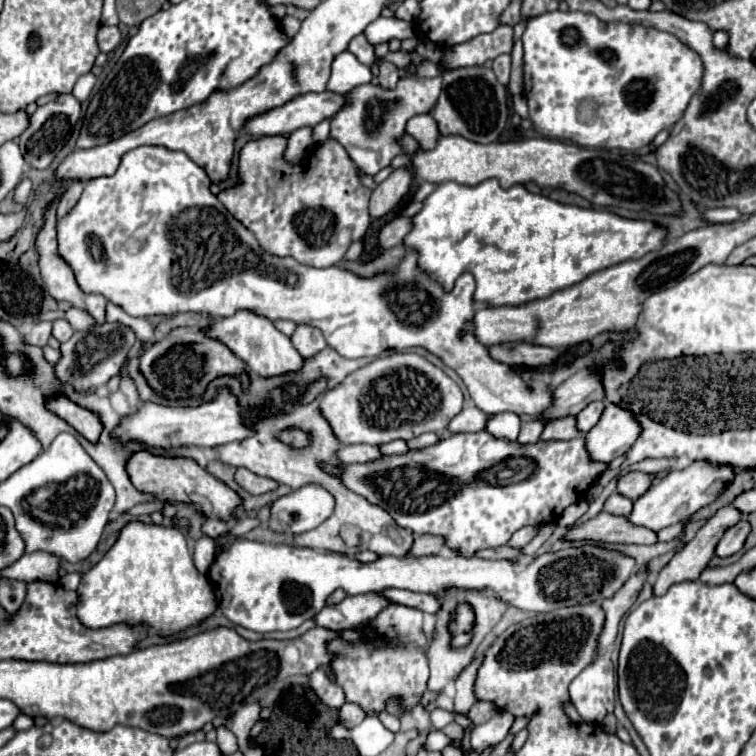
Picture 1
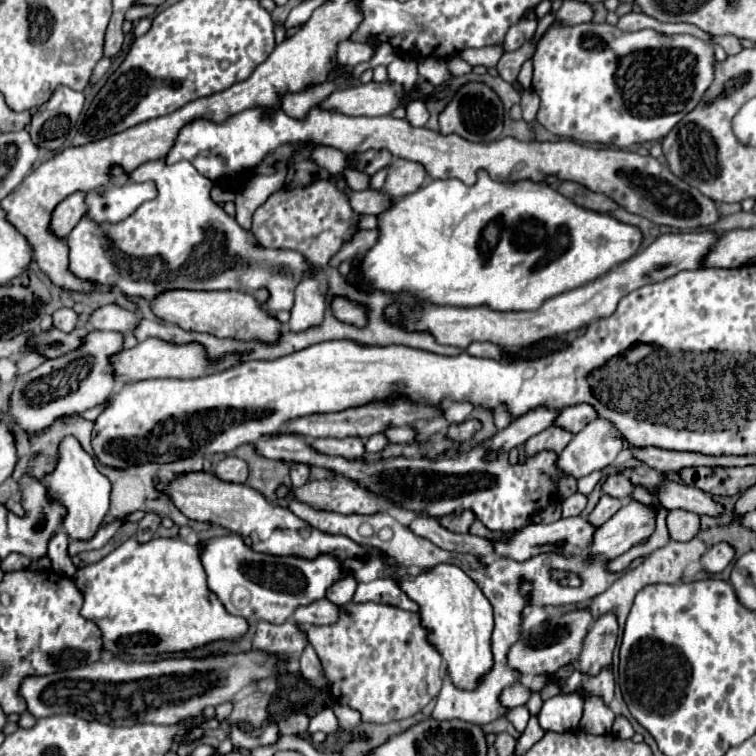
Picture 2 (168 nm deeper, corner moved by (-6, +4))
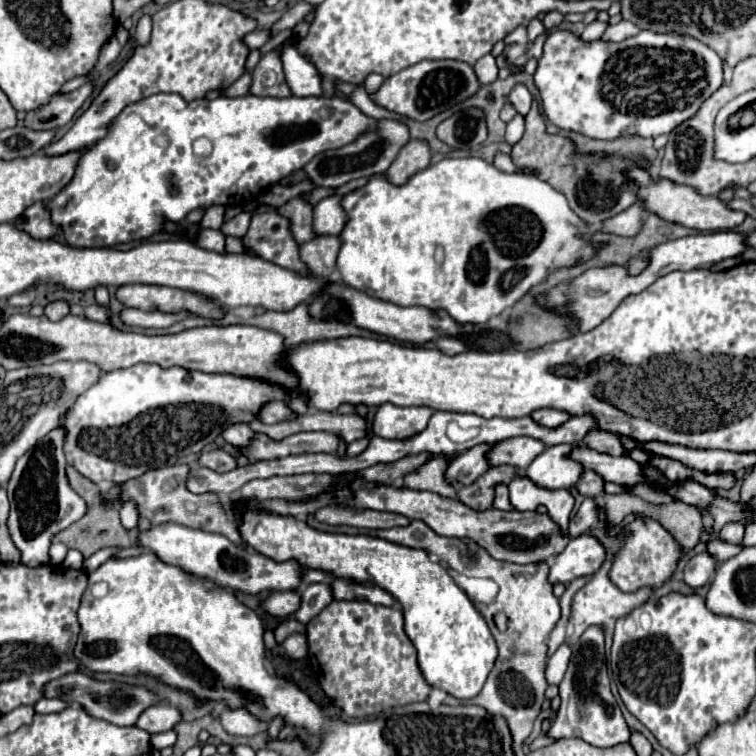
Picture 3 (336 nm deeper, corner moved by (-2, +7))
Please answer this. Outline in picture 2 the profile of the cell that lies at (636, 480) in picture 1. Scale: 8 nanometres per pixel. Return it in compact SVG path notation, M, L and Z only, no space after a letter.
M615 473L615 475L609 475L603 483L603 491L611 497L617 497L617 499L625 499L633 493L635 485L631 483L629 475L627 473Z

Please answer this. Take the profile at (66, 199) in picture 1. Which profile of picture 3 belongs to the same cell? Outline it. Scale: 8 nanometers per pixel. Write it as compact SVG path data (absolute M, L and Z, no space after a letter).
M37 202L37 204L31 204L29 208L25 208L25 212L13 224L17 230L23 230L37 240L51 238L59 230L59 228L55 228L55 224L51 224L51 218L47 216L43 202Z

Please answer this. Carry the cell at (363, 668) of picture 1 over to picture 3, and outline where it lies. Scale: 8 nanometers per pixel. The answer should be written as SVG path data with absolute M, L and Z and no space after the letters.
M333 600L311 624L307 626L309 642L309 660L317 672L317 680L323 692L349 716L349 718L367 718L375 716L387 708L423 702L427 700L431 686L425 682L419 666L417 652L411 640L403 630L403 612L397 606L379 606L367 600L337 602Z

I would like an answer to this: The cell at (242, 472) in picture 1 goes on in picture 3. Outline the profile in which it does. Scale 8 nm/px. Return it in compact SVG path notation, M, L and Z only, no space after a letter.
M211 450L211 452L201 452L199 460L201 466L207 466L215 472L229 472L235 468L235 460L231 454L223 452L223 450Z

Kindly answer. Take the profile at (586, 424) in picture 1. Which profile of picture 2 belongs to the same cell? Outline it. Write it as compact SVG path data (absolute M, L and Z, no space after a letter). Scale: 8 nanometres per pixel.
M581 403L581 405L573 405L573 407L565 407L559 413L559 419L555 421L555 425L565 427L571 433L579 433L587 423L591 423L593 419L597 419L597 411L589 405L589 403Z

